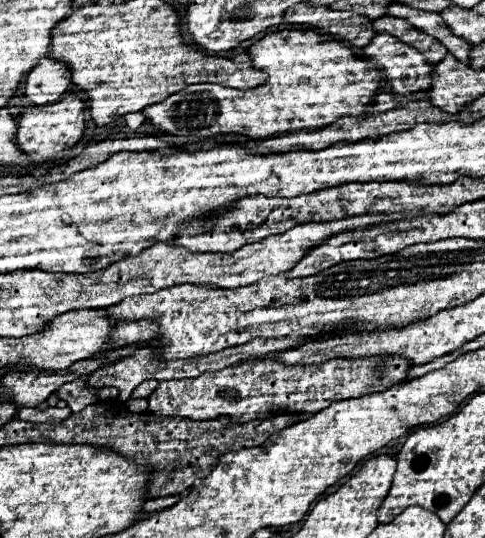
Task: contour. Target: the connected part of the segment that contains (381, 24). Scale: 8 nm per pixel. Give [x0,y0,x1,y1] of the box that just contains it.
[373,17,405,39]

